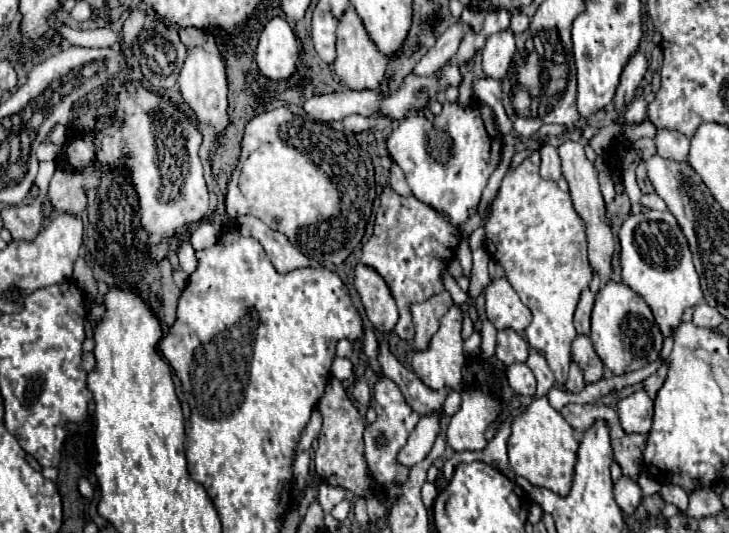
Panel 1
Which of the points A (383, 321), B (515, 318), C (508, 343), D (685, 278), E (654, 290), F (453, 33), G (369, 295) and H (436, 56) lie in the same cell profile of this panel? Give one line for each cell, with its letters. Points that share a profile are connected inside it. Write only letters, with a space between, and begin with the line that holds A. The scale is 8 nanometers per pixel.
A G
B
C
D E
F H

